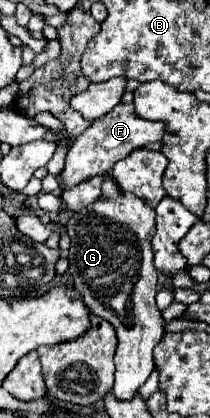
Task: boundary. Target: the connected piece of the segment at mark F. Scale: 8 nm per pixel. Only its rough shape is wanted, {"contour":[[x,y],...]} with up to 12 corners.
{"contour":[[131,103],[99,117],[67,151],[59,179],[73,187],[105,175],[165,123]]}

